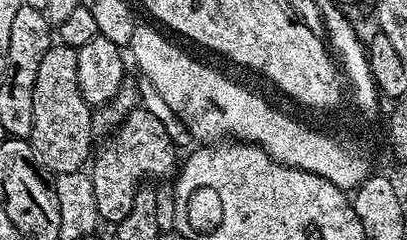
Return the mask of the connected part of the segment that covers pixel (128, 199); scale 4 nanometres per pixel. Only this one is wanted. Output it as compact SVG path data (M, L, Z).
M142 107L131 111L131 115L127 115L123 124L104 138L102 145L105 146L96 150L91 161L91 187L95 187L95 211L102 222L116 223L126 218L137 189L146 179L174 176L175 166L178 164L175 155L177 153L163 123Z

